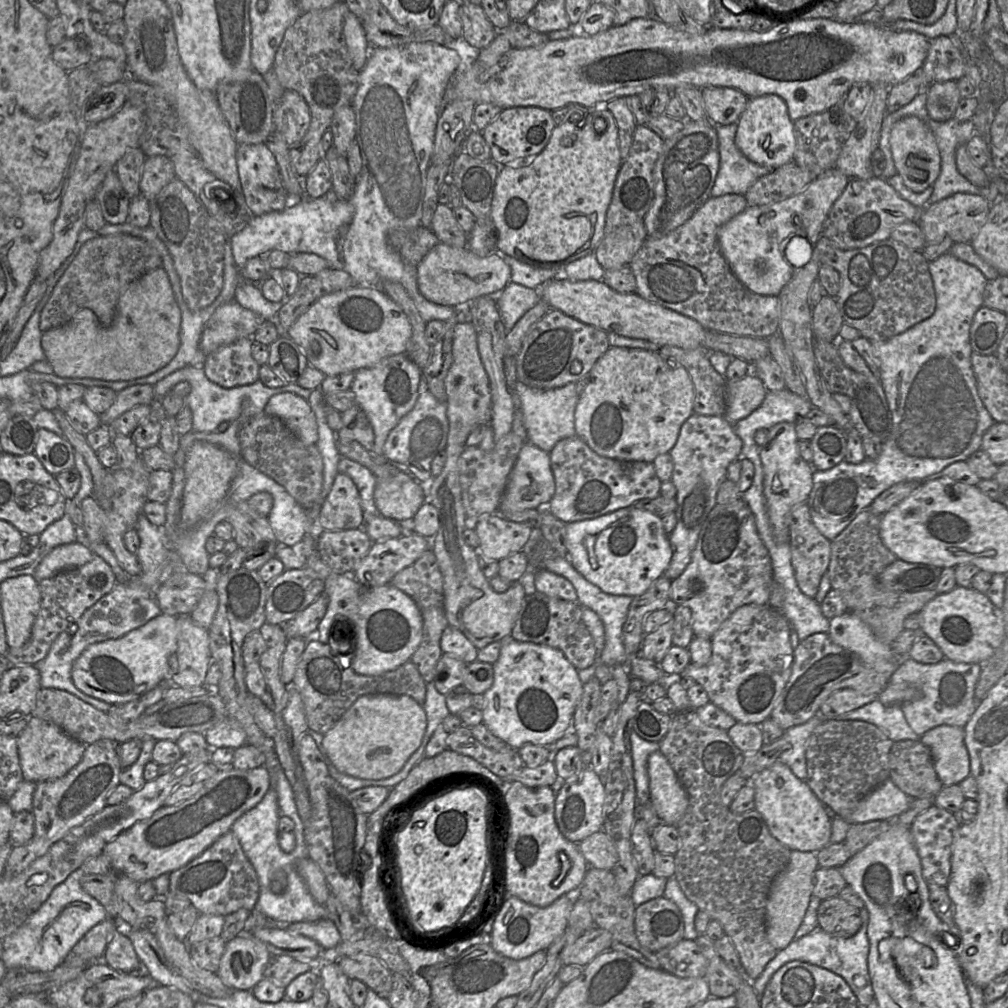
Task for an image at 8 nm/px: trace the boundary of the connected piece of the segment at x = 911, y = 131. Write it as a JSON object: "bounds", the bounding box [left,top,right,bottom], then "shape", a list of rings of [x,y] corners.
{"bounds":[890,116,940,192],"shape":[[[907,116],[895,122],[890,132],[890,148],[897,173],[906,187],[922,192],[932,185],[940,173],[940,153],[930,127],[916,116]]]}

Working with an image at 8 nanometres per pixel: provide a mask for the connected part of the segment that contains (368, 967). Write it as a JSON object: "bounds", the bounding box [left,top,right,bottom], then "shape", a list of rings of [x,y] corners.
{"bounds":[338,953,392,999],"shape":[[[359,953],[338,961],[349,980],[357,979],[379,996],[387,999],[392,989],[392,972],[376,956]]]}

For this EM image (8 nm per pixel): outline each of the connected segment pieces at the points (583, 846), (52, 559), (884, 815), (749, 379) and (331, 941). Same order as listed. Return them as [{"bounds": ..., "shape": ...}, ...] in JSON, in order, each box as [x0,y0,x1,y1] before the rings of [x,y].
[{"bounds":[578,830,618,871],"shape":[[[603,830],[583,839],[578,849],[589,867],[612,871],[618,861],[617,850]]]},{"bounds":[32,542,97,582],"shape":[[[78,542],[60,545],[42,559],[32,576],[39,582],[60,572],[81,567],[90,562],[94,556],[97,555]]]},{"bounds":[846,778,914,824],"shape":[[[889,778],[861,800],[846,821],[850,824],[892,821],[906,811],[914,799],[902,792]]]},{"bounds":[724,372,768,424],"shape":[[[750,372],[738,381],[728,381],[728,405],[724,414],[732,424],[749,416],[766,398],[768,393],[763,381]]]},{"bounds":[286,918,342,950],"shape":[[[329,918],[314,922],[290,923],[286,929],[292,934],[299,934],[316,941],[323,950],[333,948],[342,941],[338,929]]]}]

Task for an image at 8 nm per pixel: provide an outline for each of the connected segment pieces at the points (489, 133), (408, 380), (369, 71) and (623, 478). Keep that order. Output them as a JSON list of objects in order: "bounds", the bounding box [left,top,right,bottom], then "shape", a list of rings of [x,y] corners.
[{"bounds":[481,106,555,165],"shape":[[[519,106],[503,109],[481,132],[490,148],[491,159],[497,165],[506,165],[514,160],[537,156],[541,153],[548,144],[555,127],[550,111],[534,106]]]},{"bounds":[350,354,422,456],"shape":[[[406,354],[387,357],[371,367],[359,369],[354,373],[350,391],[353,394],[353,402],[360,406],[372,425],[374,454],[383,456],[384,444],[390,431],[413,409],[422,377],[421,370]]]},{"bounds":[229,41,460,323],"shape":[[[432,41],[411,42],[397,47],[370,45],[369,58],[359,74],[358,89],[352,100],[356,117],[355,141],[362,157],[362,168],[355,177],[353,195],[348,200],[341,200],[330,190],[317,199],[292,199],[283,211],[252,217],[241,232],[229,239],[238,271],[244,268],[249,259],[266,256],[272,250],[290,255],[313,253],[324,258],[328,262],[328,268],[347,272],[353,278],[355,287],[381,290],[384,281],[401,284],[426,323],[432,320],[449,320],[457,310],[434,304],[421,295],[417,284],[417,267],[405,262],[387,243],[387,234],[394,229],[412,231],[421,226],[427,170],[431,164],[443,97],[460,63],[460,55],[455,49]]]},{"bounds":[547,435,662,523],"shape":[[[576,435],[560,440],[550,452],[555,480],[555,494],[547,508],[564,523],[597,518],[628,506],[641,499],[660,495],[662,481],[653,463],[622,461],[598,455]]]}]

